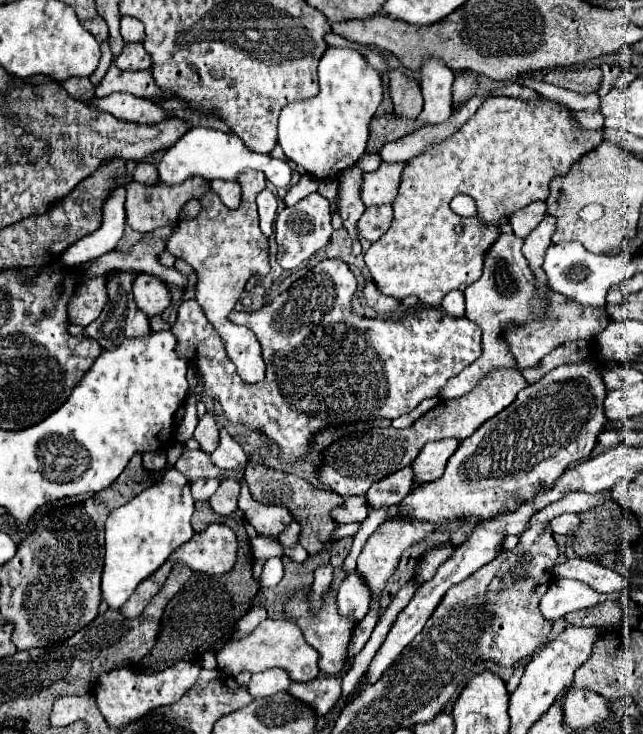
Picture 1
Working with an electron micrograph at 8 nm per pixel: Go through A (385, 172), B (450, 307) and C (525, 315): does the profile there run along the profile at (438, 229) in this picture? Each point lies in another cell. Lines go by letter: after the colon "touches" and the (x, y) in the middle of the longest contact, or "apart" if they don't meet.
A: touches (399, 183)
B: touches (448, 292)
C: touches (482, 263)

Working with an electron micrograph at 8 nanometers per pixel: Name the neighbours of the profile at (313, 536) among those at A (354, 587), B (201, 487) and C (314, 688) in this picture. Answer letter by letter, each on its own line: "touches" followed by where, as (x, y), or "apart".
A: apart
B: apart
C: apart

